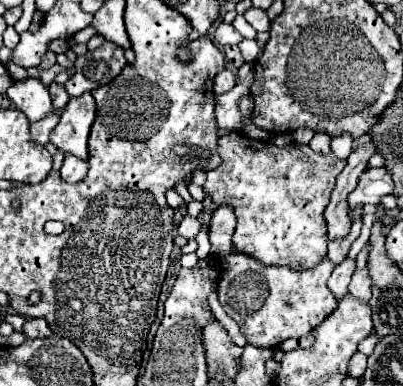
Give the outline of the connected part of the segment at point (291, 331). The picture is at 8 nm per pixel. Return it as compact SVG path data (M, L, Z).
M233 251L221 261L221 279L217 283L219 301L227 315L239 325L241 335L249 345L277 349L291 337L309 335L335 311L337 299L327 287L331 271L333 265L327 257L313 269L293 271L287 267L257 265L251 257L241 257L241 253Z

